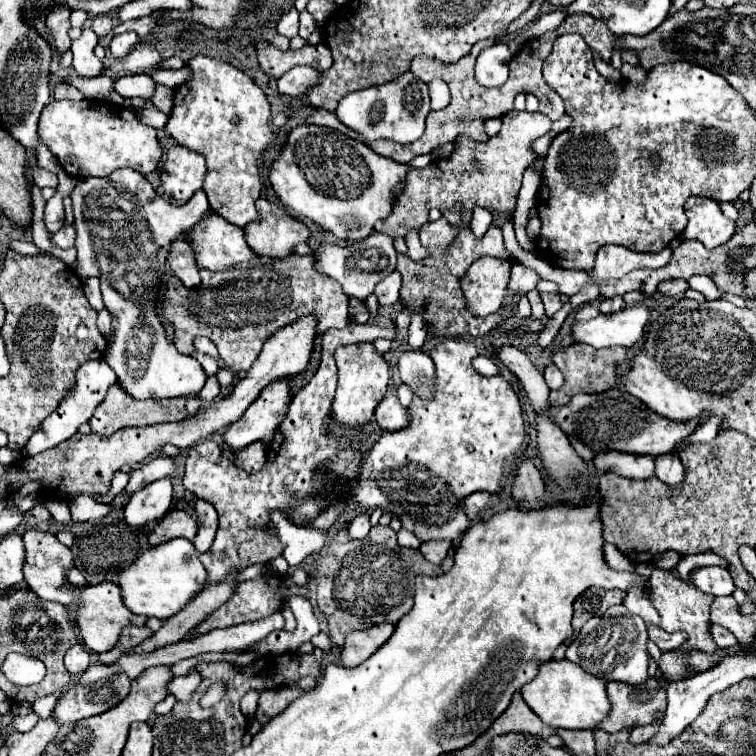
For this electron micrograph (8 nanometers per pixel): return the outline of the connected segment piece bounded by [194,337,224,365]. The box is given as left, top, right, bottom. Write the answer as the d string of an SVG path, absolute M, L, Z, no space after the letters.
M196 337L196 339L194 339L194 347L196 347L196 351L210 355L210 357L214 357L220 365L224 365L224 361L222 361L222 359L220 359L220 355L218 355L216 345L214 345L210 339L206 339L206 337Z

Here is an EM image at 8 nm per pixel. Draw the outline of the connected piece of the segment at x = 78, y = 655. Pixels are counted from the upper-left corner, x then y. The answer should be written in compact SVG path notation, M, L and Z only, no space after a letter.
M82 644L71 647L64 657L64 665L73 675L82 674L90 664L90 655L82 647Z

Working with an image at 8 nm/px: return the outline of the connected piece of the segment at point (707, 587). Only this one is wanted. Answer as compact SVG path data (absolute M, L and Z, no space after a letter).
M700 567L700 569L694 569L690 573L694 577L694 585L708 593L708 595L714 595L714 597L720 597L720 595L732 595L734 593L734 583L732 583L732 575L728 569L724 567Z

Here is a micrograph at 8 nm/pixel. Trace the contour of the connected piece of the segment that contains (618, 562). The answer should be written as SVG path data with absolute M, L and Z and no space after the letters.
M608 542L603 545L604 559L607 565L616 571L635 571L635 565L618 548Z

